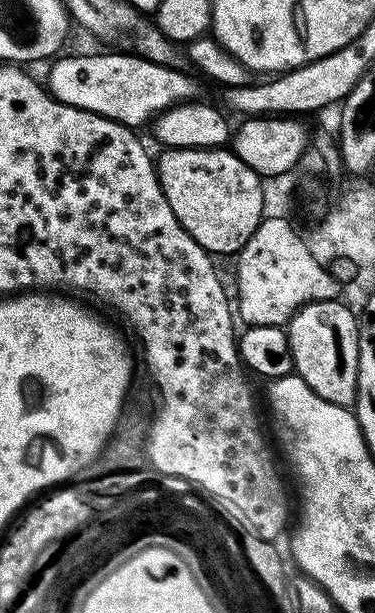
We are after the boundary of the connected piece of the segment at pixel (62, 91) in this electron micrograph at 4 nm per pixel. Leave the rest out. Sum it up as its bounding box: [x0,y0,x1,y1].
[47,52,197,128]

